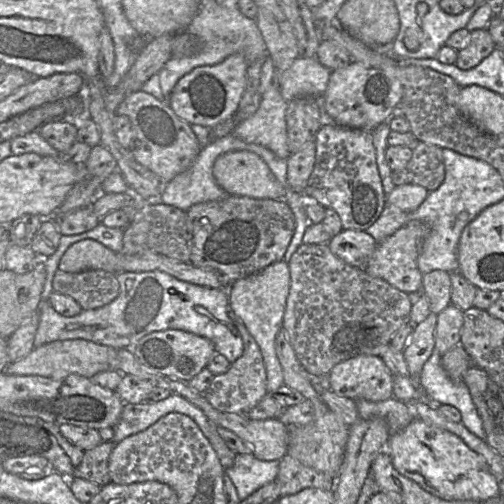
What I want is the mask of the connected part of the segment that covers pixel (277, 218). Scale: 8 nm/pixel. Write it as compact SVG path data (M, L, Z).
M229 195L219 201L195 204L187 215L193 233L189 263L216 271L225 287L282 261L295 229L294 214L284 200Z

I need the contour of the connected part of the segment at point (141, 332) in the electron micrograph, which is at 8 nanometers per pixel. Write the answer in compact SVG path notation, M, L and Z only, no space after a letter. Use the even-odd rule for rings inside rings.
M158 270L147 272L119 272L117 280L120 292L111 303L96 309L82 310L78 315L65 317L59 314L48 301L41 300L39 306L39 325L34 339L34 347L44 344L81 339L96 344L110 346L115 349L133 346L144 336L158 331L175 329L196 334L209 339L215 346L216 353L225 356L233 363L243 354L244 344L242 337L230 315L228 288L207 288L191 284Z

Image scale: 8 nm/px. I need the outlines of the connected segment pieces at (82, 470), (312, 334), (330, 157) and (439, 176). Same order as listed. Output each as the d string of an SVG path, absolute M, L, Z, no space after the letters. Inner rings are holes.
M102 441L93 449L84 451L81 463L75 468L71 478L85 479L100 487L111 482L108 461L115 444Z
M301 244L288 262L290 273L290 288L286 301L286 307L283 316L282 328L287 334L298 361L303 368L313 378L326 379L331 370L340 362L360 355L379 356L379 346L390 343L394 334L406 323L410 322L410 313L412 309L408 294L396 289L383 279L375 278L366 273L365 270L346 264L343 260L335 256L327 244Z
M322 125L315 135L316 156L312 174L308 179L305 195L325 208L333 209L340 217L344 230L366 231L380 216L386 204L381 178L376 163L372 131Z
M416 141L412 147L412 157L406 167L391 173L395 186L419 185L431 192L436 190L445 177L442 148Z

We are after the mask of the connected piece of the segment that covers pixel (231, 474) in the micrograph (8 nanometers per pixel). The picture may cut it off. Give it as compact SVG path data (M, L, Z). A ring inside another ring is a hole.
M236 454L234 464L225 474L237 489L239 500L244 500L260 487L276 480L280 461L261 461L253 454Z

